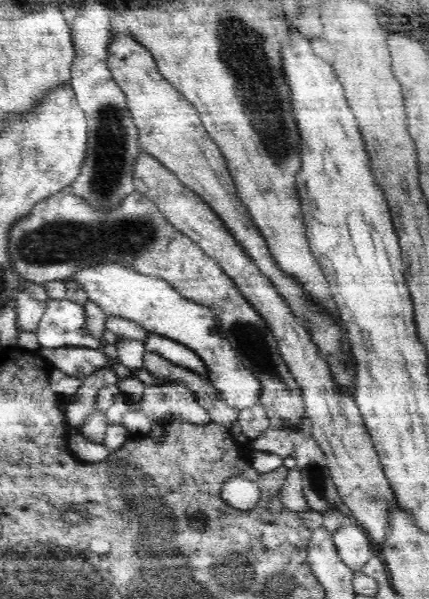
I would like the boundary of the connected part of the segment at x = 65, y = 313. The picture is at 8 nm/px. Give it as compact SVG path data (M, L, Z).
M50 299L38 323L36 334L40 346L58 348L65 346L85 346L102 349L101 341L94 341L85 328L83 305L65 299Z

